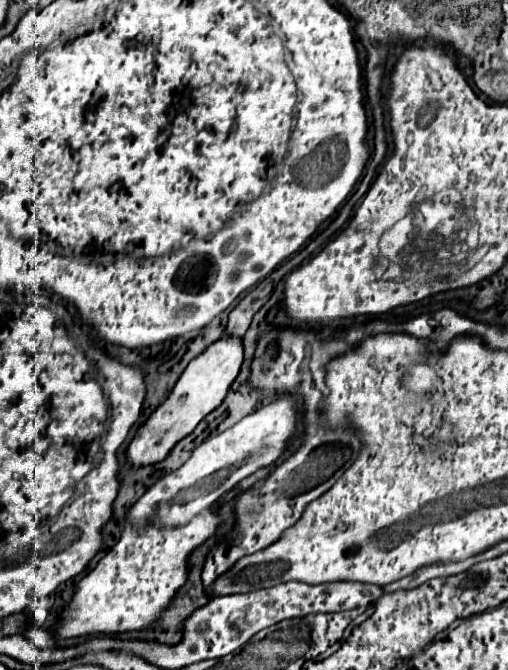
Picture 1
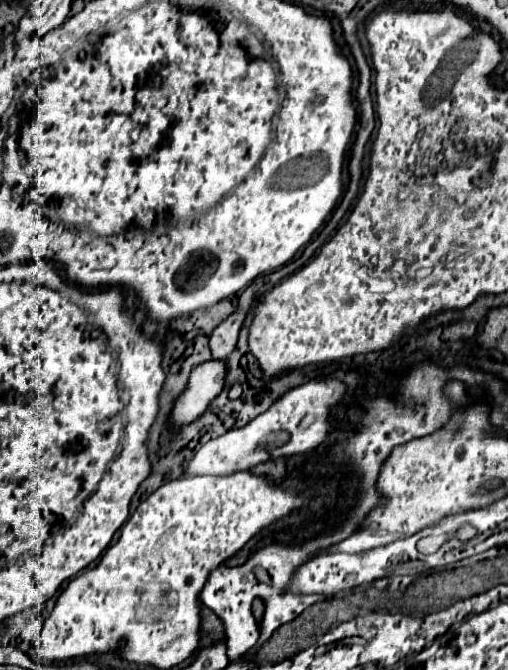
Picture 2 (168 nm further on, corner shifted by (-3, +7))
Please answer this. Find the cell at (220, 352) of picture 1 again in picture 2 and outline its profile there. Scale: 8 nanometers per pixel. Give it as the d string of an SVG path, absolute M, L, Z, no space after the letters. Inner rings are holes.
M208 360L196 366L190 374L186 390L176 400L170 426L180 428L196 420L206 406L220 394L226 378L226 364L222 360Z

